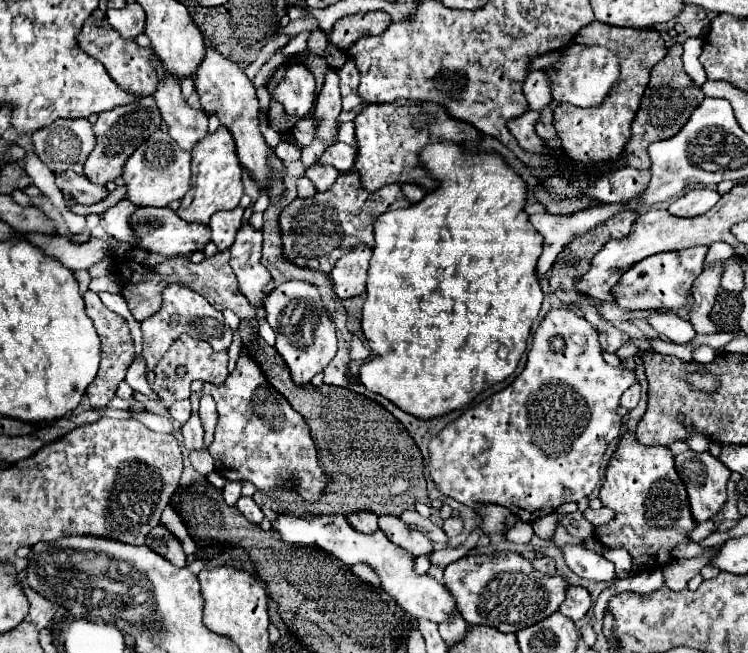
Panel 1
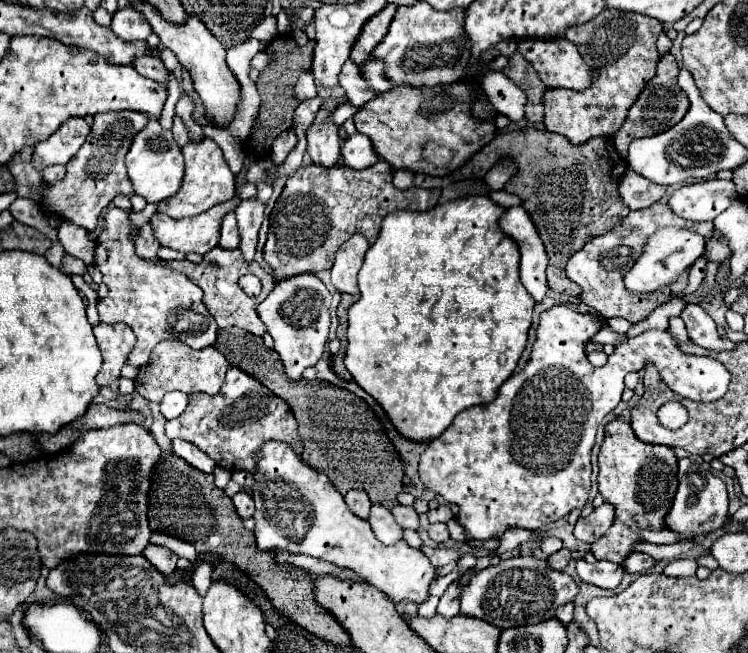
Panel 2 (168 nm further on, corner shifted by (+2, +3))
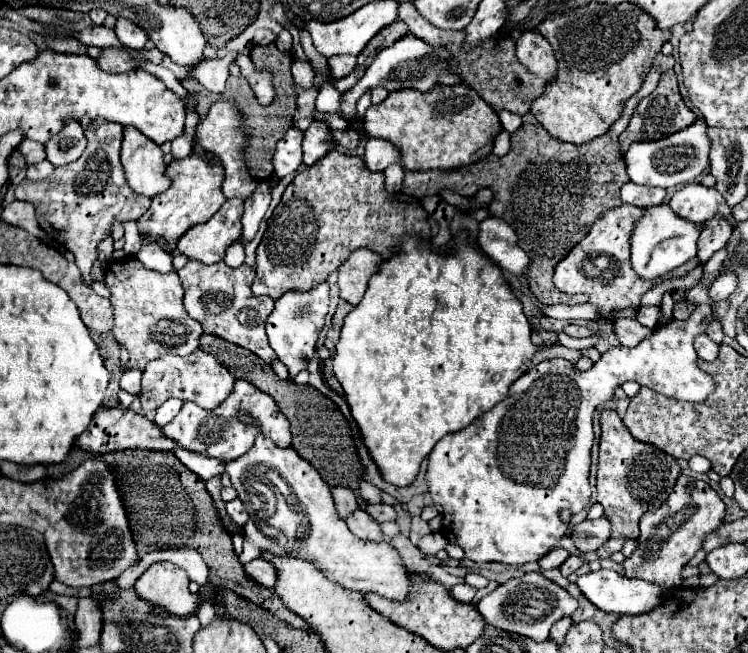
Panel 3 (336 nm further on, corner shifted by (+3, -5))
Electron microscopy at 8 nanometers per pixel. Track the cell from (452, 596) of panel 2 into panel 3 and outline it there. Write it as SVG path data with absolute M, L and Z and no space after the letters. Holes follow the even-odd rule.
M466 583L454 585L450 591L452 591L454 599L456 599L456 601L462 601L462 603L472 603L472 599L474 599L474 595L476 595L476 589L470 587L470 585L466 585Z

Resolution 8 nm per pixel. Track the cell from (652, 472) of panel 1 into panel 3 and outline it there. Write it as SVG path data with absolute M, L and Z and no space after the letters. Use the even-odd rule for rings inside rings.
M604 409L602 417L602 439L600 439L600 461L598 461L598 503L604 507L604 517L612 523L610 539L596 551L600 559L620 551L624 541L638 537L638 521L642 513L660 507L672 493L680 467L674 457L660 451L650 443L642 443L630 435L616 411Z

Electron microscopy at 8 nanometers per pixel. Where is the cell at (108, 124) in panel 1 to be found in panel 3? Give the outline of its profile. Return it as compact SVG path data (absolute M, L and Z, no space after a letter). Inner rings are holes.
M92 119L84 129L88 139L86 151L82 157L70 165L56 167L48 179L28 181L24 179L16 185L16 199L28 201L36 209L38 225L62 243L68 251L74 253L76 265L82 271L84 281L90 285L90 269L98 259L98 245L108 235L112 235L112 223L136 221L150 207L150 199L130 191L122 163L120 163L120 145L122 145L122 125L106 119Z

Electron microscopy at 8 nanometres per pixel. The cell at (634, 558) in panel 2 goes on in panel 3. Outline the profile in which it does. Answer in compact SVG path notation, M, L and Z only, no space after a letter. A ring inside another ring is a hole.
M680 475L674 491L666 503L654 511L648 511L640 519L640 537L634 553L622 563L626 577L638 577L664 587L678 587L682 583L680 571L702 547L708 533L724 523L726 507L718 493L708 487L706 481Z

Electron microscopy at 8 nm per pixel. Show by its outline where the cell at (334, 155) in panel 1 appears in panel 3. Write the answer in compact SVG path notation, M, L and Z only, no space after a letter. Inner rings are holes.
M368 139L364 163L370 171L384 171L388 165L400 161L400 149L384 139Z

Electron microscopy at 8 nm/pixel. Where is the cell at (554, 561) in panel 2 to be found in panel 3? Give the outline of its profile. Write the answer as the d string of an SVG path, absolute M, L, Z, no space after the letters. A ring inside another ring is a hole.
M572 555L572 557L568 557L568 559L562 563L562 567L560 567L560 573L562 573L564 577L568 577L570 573L578 571L578 569L580 569L584 563L586 563L586 559L584 559L582 555Z

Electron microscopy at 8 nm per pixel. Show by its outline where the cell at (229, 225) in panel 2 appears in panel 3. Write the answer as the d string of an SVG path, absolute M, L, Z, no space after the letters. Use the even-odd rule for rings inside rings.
M232 243L226 251L226 257L224 257L224 263L230 265L230 267L240 267L244 263L244 247L242 243Z

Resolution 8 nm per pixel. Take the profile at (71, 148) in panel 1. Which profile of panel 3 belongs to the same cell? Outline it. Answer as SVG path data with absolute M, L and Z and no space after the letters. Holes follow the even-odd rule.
M72 119L70 123L66 123L66 127L62 127L62 131L58 135L54 135L54 139L50 139L50 143L44 145L46 147L46 159L52 165L66 165L76 161L82 151L86 149L86 137L84 137L84 129L80 127L80 123L76 119Z

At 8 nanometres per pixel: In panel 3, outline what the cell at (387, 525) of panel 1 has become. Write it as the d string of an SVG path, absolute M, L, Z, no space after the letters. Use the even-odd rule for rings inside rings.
M356 509L348 519L346 519L348 529L360 537L360 539L368 539L368 541L380 541L382 539L382 531L380 525L362 509Z

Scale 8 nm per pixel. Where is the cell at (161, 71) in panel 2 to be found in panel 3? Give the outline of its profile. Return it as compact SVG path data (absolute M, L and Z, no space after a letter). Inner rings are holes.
M102 47L100 59L96 59L96 63L110 73L124 73L134 67L134 61L130 59L128 51L122 47Z

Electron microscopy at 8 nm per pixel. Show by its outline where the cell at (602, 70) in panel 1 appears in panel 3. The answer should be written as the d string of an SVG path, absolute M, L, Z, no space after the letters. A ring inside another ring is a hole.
M524 31L516 41L516 57L534 75L552 81L556 77L556 59L550 43L538 31Z

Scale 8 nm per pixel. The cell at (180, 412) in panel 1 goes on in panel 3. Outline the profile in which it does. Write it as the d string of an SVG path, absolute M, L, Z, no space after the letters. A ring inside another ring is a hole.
M168 399L166 403L162 403L162 405L156 409L154 423L160 425L160 427L164 427L166 423L170 423L170 421L178 415L180 407L182 407L182 401L180 401L180 399Z

